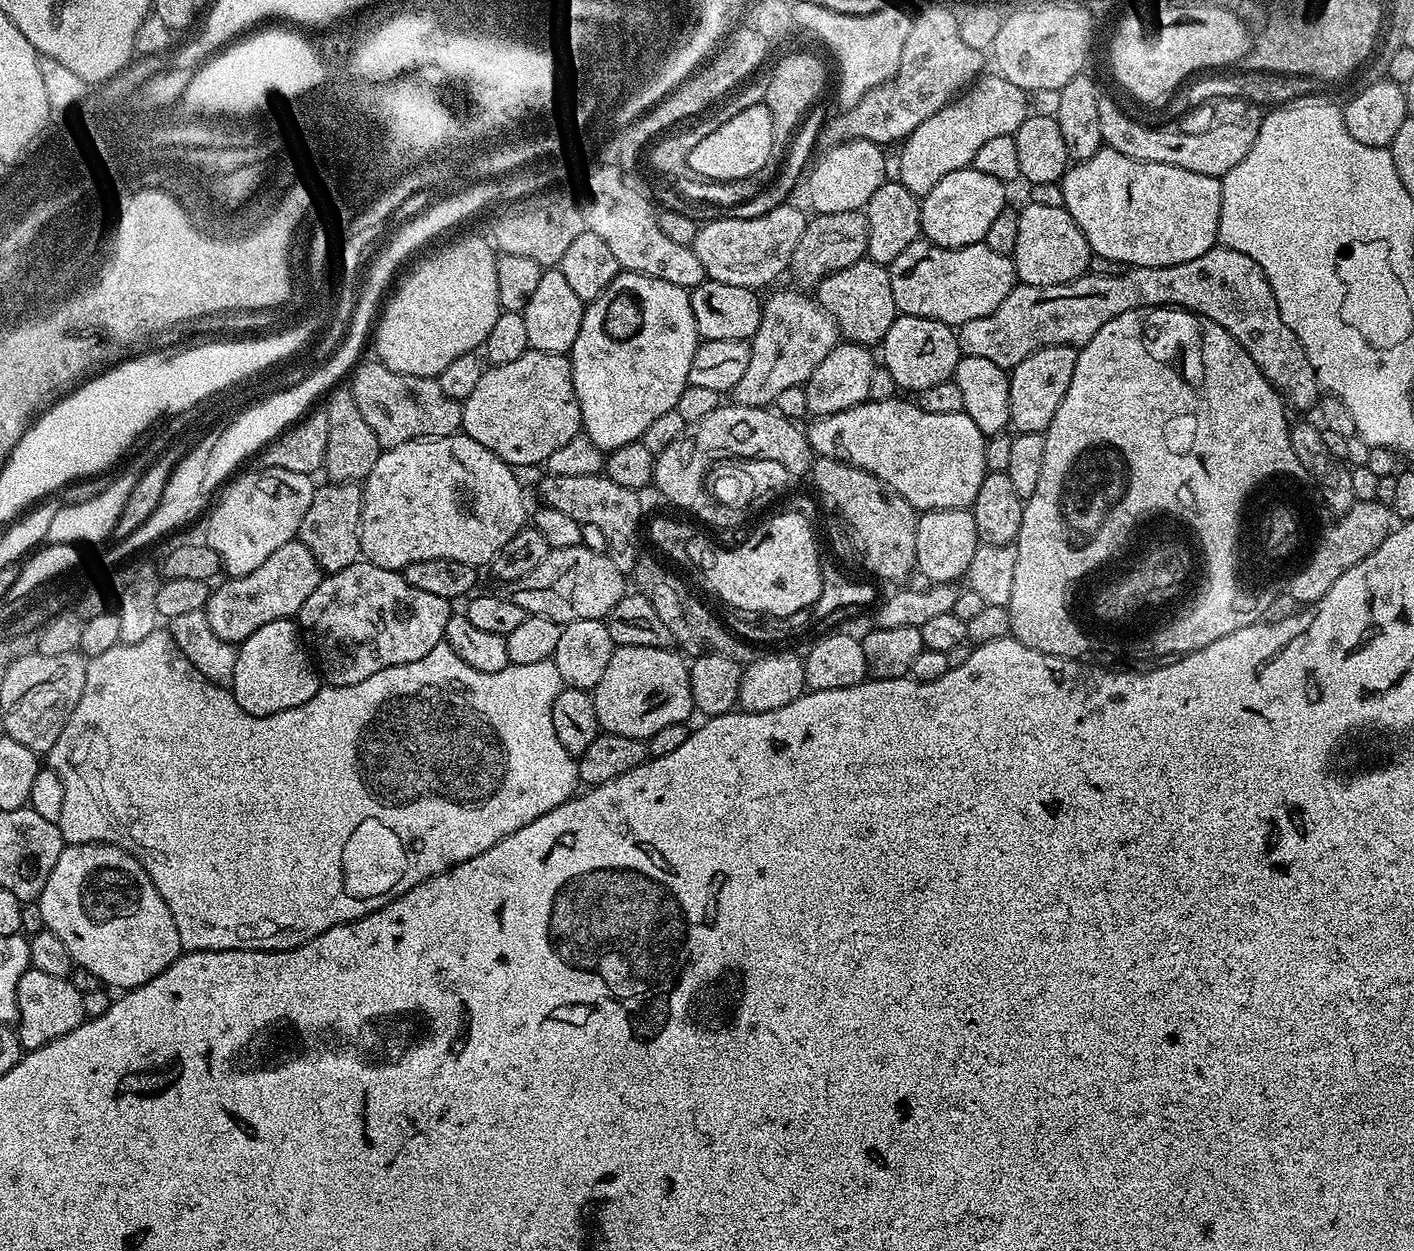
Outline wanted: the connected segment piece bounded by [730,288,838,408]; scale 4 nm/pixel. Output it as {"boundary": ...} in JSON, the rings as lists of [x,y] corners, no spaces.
{"boundary":[[[784,288],[781,292],[770,293],[768,300],[766,296],[763,301],[760,325],[750,341],[750,363],[746,366],[746,374],[738,378],[730,393],[739,407],[766,408],[775,405],[782,390],[807,384],[810,374],[818,370],[818,362],[822,362],[822,358],[826,358],[838,342],[832,317],[815,299],[807,300],[803,291],[795,291]]]}

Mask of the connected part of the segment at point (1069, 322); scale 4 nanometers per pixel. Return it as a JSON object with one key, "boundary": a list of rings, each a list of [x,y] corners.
{"boundary":[[[1213,246],[1210,250],[1206,250],[1206,254],[1174,266],[1129,267],[1117,276],[1085,274],[1079,276],[1077,280],[1058,286],[1030,286],[1017,283],[1016,287],[1010,290],[1010,294],[1002,298],[998,310],[990,310],[990,314],[982,318],[970,318],[970,322],[959,325],[955,329],[956,341],[961,356],[987,358],[989,362],[994,362],[994,366],[1011,370],[1014,366],[1018,366],[1018,362],[1022,362],[1022,358],[1037,352],[1039,348],[1051,344],[1083,346],[1086,342],[1090,342],[1090,338],[1094,338],[1094,334],[1098,334],[1098,330],[1102,330],[1102,326],[1106,326],[1106,322],[1110,322],[1110,318],[1118,318],[1118,314],[1126,314],[1126,310],[1165,306],[1187,308],[1189,312],[1196,312],[1200,316],[1218,322],[1218,326],[1226,329],[1242,346],[1242,350],[1246,350],[1246,354],[1254,358],[1258,370],[1262,370],[1262,374],[1291,407],[1293,404],[1300,412],[1317,407],[1322,389],[1314,374],[1314,366],[1310,366],[1310,358],[1306,358],[1306,350],[1302,342],[1294,338],[1294,330],[1290,330],[1290,326],[1282,322],[1282,314],[1278,310],[1278,302],[1274,298],[1266,274],[1260,269],[1258,262],[1254,262],[1254,258],[1246,258],[1246,254],[1223,246]]]}

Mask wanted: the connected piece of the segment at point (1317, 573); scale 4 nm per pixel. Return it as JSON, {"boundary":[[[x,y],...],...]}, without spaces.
{"boundary":[[[1378,499],[1357,501],[1354,506],[1350,506],[1350,510],[1346,510],[1346,514],[1336,516],[1333,524],[1332,531],[1324,537],[1324,543],[1321,544],[1311,567],[1293,584],[1292,596],[1297,605],[1315,604],[1324,597],[1326,590],[1330,590],[1330,586],[1334,586],[1334,582],[1338,582],[1338,578],[1342,578],[1342,574],[1346,574],[1346,570],[1350,570],[1350,566],[1358,566],[1362,558],[1374,554],[1374,550],[1382,546],[1382,542],[1394,527],[1394,513],[1389,505]]]}

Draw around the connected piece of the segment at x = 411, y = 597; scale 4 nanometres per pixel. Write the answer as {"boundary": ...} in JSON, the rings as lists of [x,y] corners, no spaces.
{"boundary":[[[357,562],[321,579],[314,594],[302,602],[298,627],[314,653],[323,683],[337,688],[366,682],[378,670],[426,658],[444,640],[446,622],[453,614],[453,601],[410,586],[399,571]]]}

